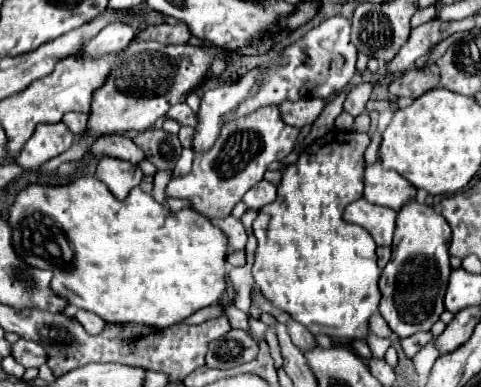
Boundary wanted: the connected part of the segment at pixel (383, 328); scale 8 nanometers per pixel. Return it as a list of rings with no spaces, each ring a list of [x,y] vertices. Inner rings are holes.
[[[376,313],[376,315],[372,317],[372,321],[370,321],[370,331],[372,331],[374,335],[382,337],[382,339],[392,337],[392,331],[388,329],[388,323],[382,319],[382,315],[380,315],[380,313]]]

